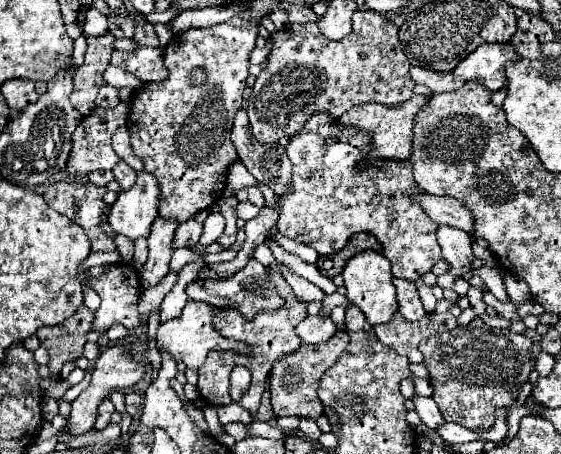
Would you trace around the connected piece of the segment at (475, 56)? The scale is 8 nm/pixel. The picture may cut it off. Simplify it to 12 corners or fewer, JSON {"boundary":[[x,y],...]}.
{"boundary":[[484,43],[452,75],[482,79],[488,91],[506,87],[506,59],[520,59],[510,43]]}

